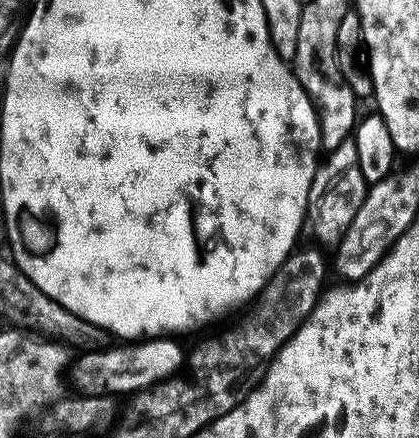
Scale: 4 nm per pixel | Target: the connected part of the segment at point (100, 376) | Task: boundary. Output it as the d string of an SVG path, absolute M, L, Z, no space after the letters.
M171 335L161 337L153 337L150 339L139 339L134 343L119 343L116 349L100 348L98 351L87 351L82 354L76 365L73 365L73 373L75 369L75 385L80 394L88 397L101 397L107 394L115 395L116 392L134 394L136 391L150 389L151 386L165 381L169 377L175 376L183 368L185 360L185 349L178 345L176 338Z

